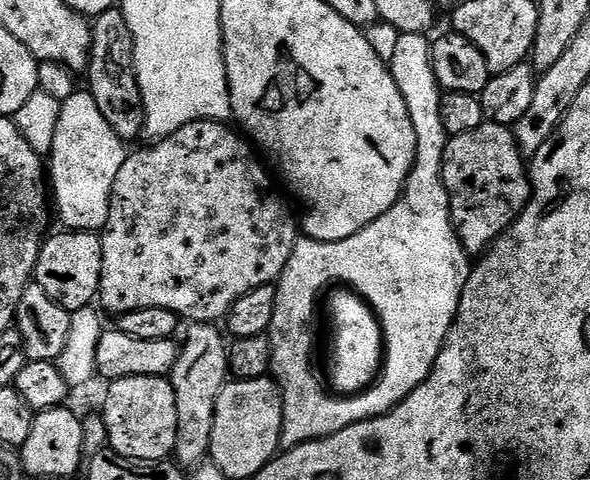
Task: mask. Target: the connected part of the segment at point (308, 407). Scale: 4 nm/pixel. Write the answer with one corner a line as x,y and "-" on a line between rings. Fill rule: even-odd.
400,33
393,44
393,53
388,53
389,73
395,78
395,86
399,86
399,94
403,94
403,102
407,102
407,114
411,118
411,126
415,126
415,162
411,174
405,183
401,196
383,214
383,218
375,218
371,226
363,226
359,234
351,234
351,238
343,238
339,242
321,242
308,238
298,239
291,250
291,258
283,270
280,280
276,281
277,297
275,298
275,318
271,318
271,326
267,333
271,342
273,366
272,379
276,380
281,390
283,406
283,426
281,427
281,448
288,450
319,438
327,438
331,434
339,434
339,430
347,430
347,426
355,426
355,422
367,422
376,416
391,411
411,390
415,390
431,374
431,366
435,366
435,358
439,358
439,350
445,348
445,339
453,325
455,314
459,310
459,298
463,294
463,286
467,286
467,278
471,271
471,256
459,242
457,232
453,229
453,219
449,213
449,191
443,182
443,158
451,137
443,130
441,117
441,98
443,90
435,78
433,69
433,45
428,35
419,33

